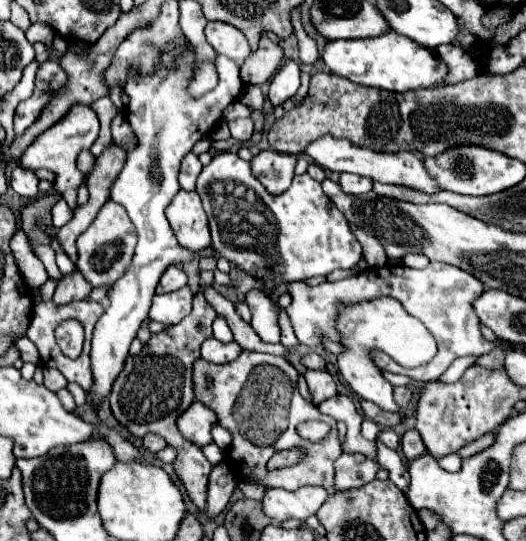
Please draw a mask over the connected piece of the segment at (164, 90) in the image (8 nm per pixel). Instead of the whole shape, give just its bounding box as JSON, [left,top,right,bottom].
[88,46,240,410]

